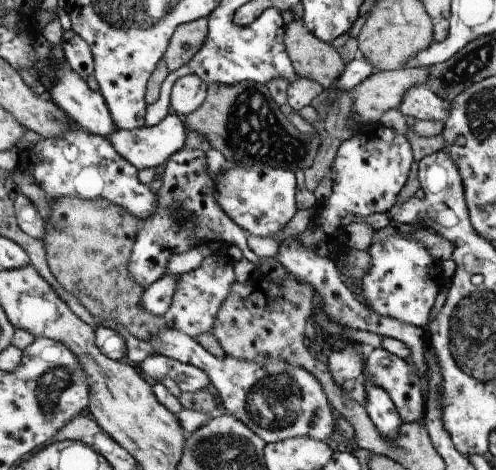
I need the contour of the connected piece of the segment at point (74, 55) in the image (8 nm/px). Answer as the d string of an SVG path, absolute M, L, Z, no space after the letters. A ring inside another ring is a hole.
M74 30L63 32L59 46L63 49L65 62L80 78L88 78L94 72L94 58L90 48Z

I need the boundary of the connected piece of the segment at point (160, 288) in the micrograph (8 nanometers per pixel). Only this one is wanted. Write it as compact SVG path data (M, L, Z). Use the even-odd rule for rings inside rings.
M163 275L147 287L144 294L140 296L142 310L146 310L150 316L164 316L172 304L172 296L174 296L174 290L178 286L178 280L180 280L180 275Z

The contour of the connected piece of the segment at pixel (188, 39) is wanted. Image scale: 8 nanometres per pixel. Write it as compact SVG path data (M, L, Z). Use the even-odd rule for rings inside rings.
M198 18L193 22L180 24L169 41L163 58L172 73L187 65L200 51L208 35L208 18Z

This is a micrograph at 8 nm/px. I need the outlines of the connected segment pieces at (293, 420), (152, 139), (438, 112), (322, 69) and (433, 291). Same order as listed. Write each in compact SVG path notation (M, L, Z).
M167 327L164 332L158 332L148 342L159 355L170 357L182 363L187 363L200 368L209 378L213 391L218 391L222 398L223 410L236 416L240 422L246 424L252 432L260 436L266 443L276 443L282 440L310 436L314 440L324 442L337 428L338 415L332 409L332 404L318 382L316 376L308 370L288 364L288 362L247 362L226 356L220 360L214 358L193 337L180 332L180 330Z
M168 112L167 116L154 127L136 128L136 130L118 129L108 138L112 142L112 146L116 148L116 152L120 152L120 156L124 156L130 164L134 164L136 169L144 170L145 168L153 168L157 172L161 171L172 154L179 152L184 147L188 130L178 115Z
M418 84L404 92L399 110L404 116L413 116L417 120L445 122L451 108L451 103L429 90L428 85Z
M302 20L290 22L285 30L284 44L296 75L330 88L346 69L340 51L318 40Z
M399 234L384 242L372 242L368 253L371 266L361 280L363 294L358 297L362 304L380 316L396 318L404 324L424 329L438 293L448 282L443 274L442 262L434 258L422 242Z

